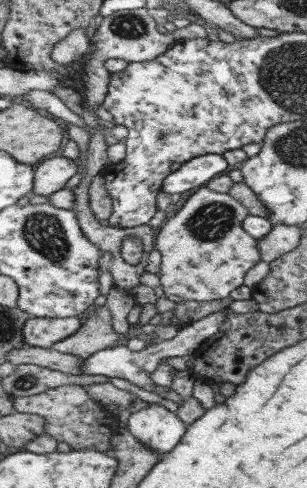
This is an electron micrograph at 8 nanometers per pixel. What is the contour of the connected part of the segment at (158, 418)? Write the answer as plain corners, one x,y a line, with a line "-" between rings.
152,403
148,408
132,414
126,428
140,443
158,451
161,457
171,453
188,431
188,425
177,413

